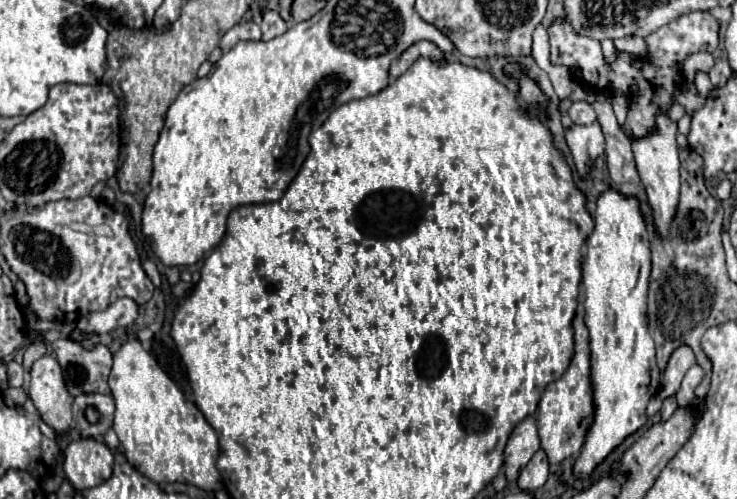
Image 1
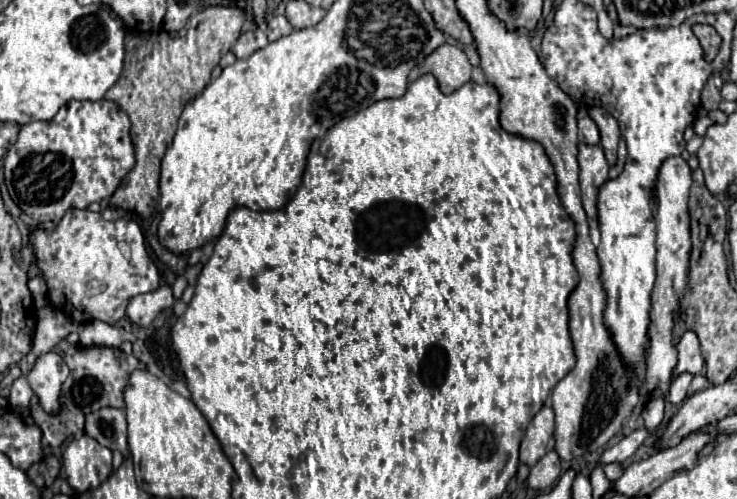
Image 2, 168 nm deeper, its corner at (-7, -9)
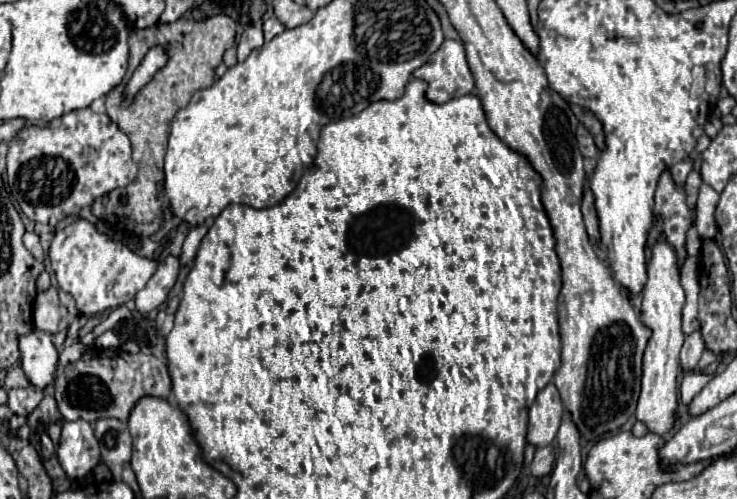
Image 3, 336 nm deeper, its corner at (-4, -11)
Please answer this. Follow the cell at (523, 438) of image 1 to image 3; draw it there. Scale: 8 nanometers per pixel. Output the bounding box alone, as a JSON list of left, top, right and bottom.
[527,383,563,447]

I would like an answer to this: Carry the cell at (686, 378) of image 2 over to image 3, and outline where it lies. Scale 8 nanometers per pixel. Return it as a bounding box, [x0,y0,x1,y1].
[681,331,705,373]

